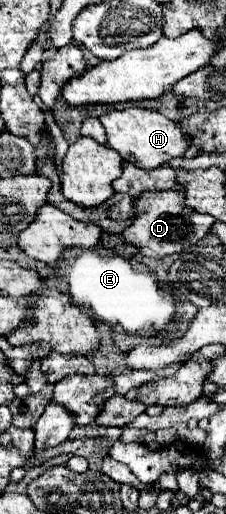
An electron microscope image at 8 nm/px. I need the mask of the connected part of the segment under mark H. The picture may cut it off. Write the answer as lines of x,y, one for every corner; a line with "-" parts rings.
143,108
111,110
103,116
99,116
99,120
107,130
107,138
109,138
107,144
113,150
117,150
123,160
127,160
139,168
145,168
145,170
153,170
157,166
169,162
171,158
185,156
185,152
191,144
189,134
183,134
175,122
171,122
169,118
165,118
163,114
159,114
155,110
143,110

